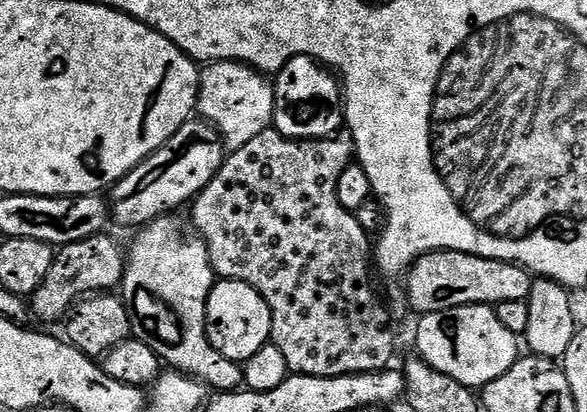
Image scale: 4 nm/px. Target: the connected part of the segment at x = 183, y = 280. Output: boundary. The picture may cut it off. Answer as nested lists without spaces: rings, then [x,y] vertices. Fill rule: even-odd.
[[[169,215],[167,217],[159,217],[157,221],[151,221],[149,225],[143,226],[139,230],[140,233],[136,237],[136,242],[132,245],[132,253],[130,249],[130,256],[126,261],[126,270],[124,274],[124,280],[122,282],[122,289],[125,294],[132,293],[132,301],[130,297],[130,312],[132,315],[132,332],[135,340],[146,343],[150,347],[154,347],[154,351],[160,356],[161,362],[165,366],[171,367],[175,372],[182,373],[186,377],[195,377],[201,385],[207,387],[212,391],[236,391],[244,385],[244,371],[243,368],[237,362],[226,359],[226,355],[222,355],[218,351],[214,351],[214,347],[210,343],[208,338],[208,332],[206,331],[206,303],[208,302],[208,296],[212,290],[212,286],[216,284],[218,278],[215,273],[212,272],[212,263],[210,260],[210,250],[207,241],[203,237],[197,235],[195,232],[187,233],[184,230],[184,225],[179,221],[179,216]]]

